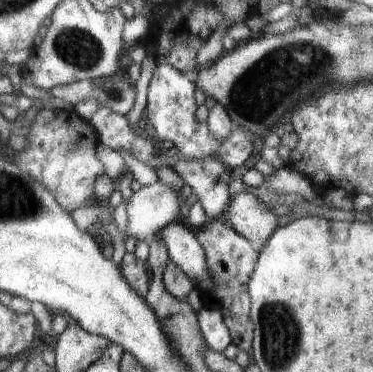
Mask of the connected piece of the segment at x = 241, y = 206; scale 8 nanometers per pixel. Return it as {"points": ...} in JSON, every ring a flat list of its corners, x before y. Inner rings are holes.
{"points":[[248,192,233,194,223,215,223,223,253,243,258,251,275,233,277,219,268,205]]}

